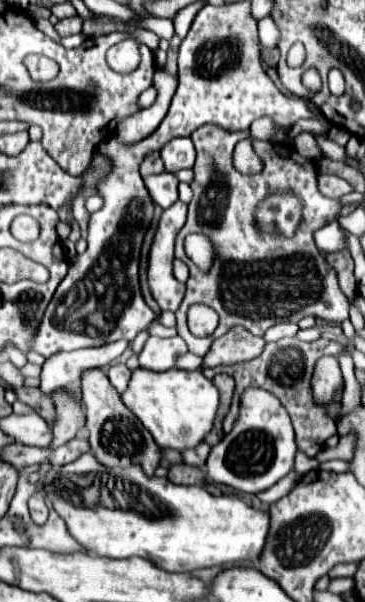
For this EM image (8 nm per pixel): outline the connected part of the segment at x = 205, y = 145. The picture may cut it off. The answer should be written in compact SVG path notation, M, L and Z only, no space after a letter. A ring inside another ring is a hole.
M207 125L195 131L193 145L197 151L195 179L191 183L193 199L189 203L187 223L177 235L175 257L187 263L189 279L187 293L179 305L177 331L185 339L191 353L203 357L211 343L225 335L233 325L243 325L253 335L263 337L265 331L277 323L297 323L299 319L311 315L327 323L347 321L347 299L337 285L337 275L333 267L325 261L323 251L313 243L313 231L339 219L341 205L337 199L327 199L317 189L317 167L315 163L301 157L295 161L295 151L271 141L257 141L255 151L263 161L263 171L257 175L241 175L231 163L233 147L237 141L249 137L249 133L229 133L219 131L219 127ZM271 193L293 193L299 197L303 211L301 221L293 237L283 237L257 229L255 213L259 203ZM189 233L205 233L215 245L219 245L219 261L215 269L203 273L183 251L183 239ZM203 303L217 311L219 327L207 339L197 339L187 329L187 311L191 305Z

